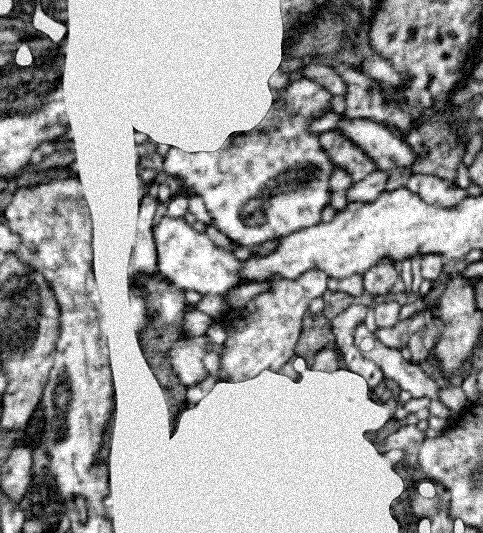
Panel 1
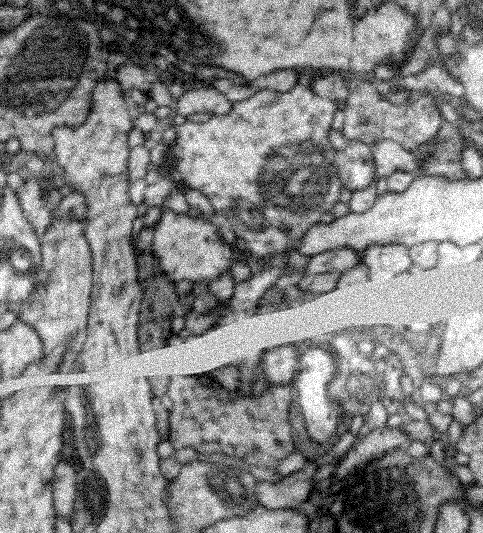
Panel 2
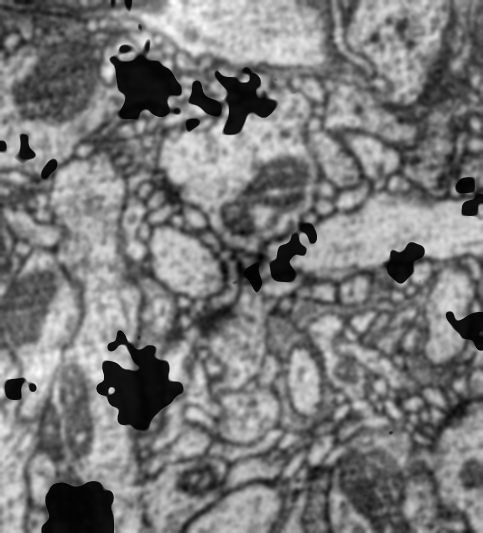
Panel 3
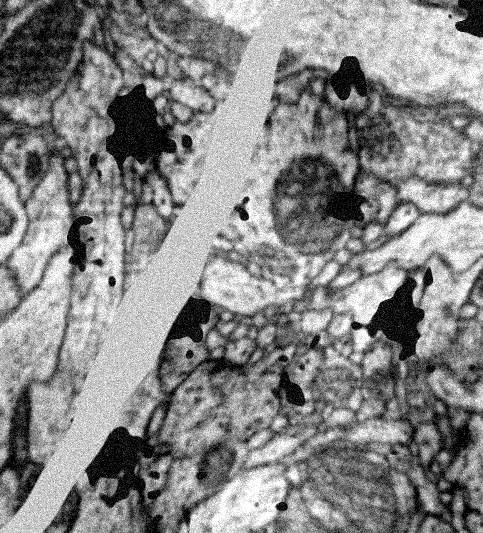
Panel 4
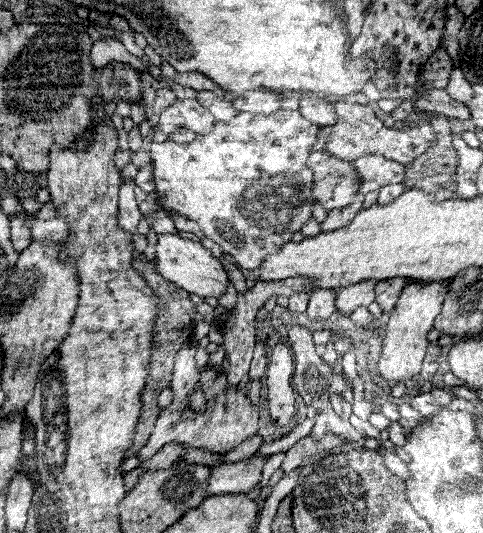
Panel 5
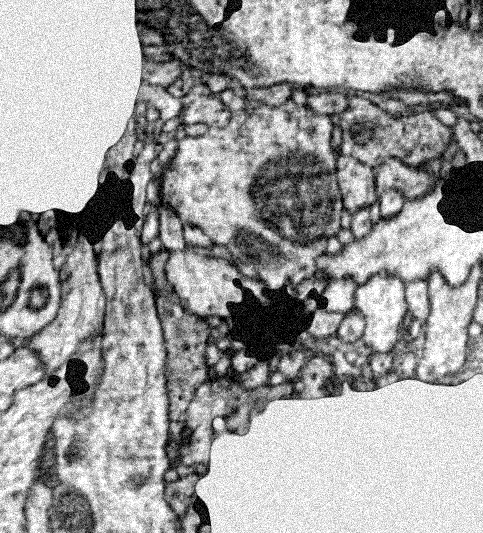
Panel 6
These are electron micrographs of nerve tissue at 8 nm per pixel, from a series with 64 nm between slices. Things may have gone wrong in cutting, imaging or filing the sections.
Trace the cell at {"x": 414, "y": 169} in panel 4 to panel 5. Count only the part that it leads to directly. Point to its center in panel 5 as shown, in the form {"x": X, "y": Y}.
{"x": 358, "y": 133}

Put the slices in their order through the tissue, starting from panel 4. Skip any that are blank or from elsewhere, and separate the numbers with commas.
4, 6, 2, 5, 3, 1

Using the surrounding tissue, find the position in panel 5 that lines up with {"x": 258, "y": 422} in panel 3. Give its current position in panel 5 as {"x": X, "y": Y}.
{"x": 236, "y": 428}

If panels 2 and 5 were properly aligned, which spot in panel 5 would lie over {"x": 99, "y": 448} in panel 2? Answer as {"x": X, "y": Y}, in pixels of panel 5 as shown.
{"x": 63, "y": 470}

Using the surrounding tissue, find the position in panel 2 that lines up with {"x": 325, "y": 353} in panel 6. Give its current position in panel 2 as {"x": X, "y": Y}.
{"x": 329, "y": 345}

